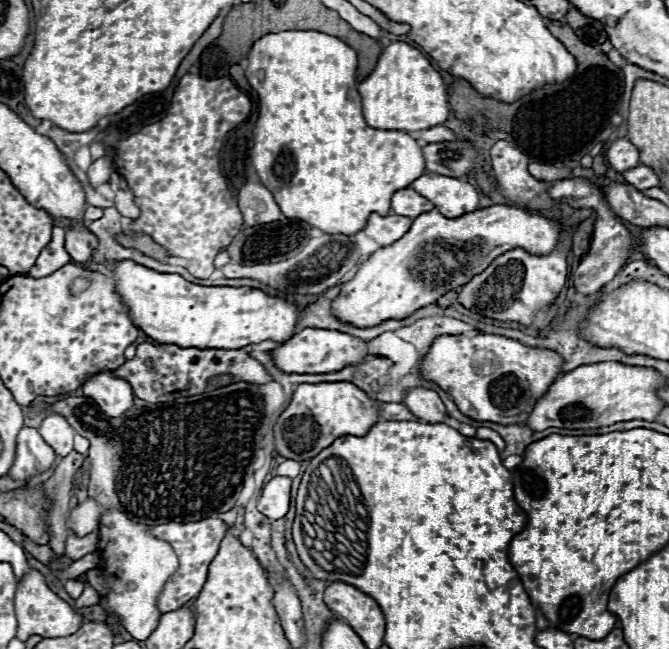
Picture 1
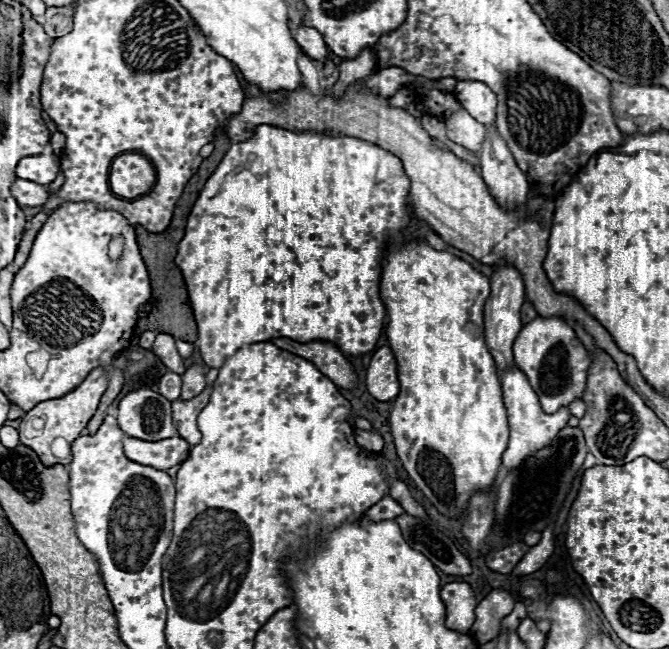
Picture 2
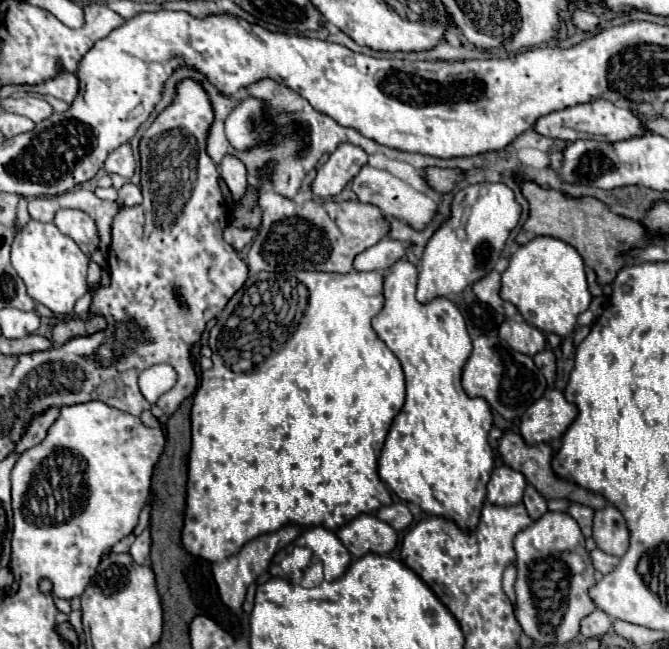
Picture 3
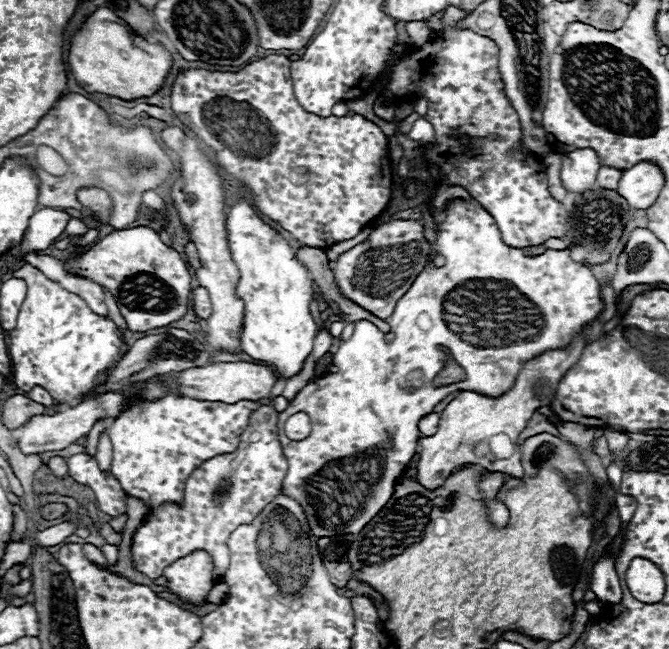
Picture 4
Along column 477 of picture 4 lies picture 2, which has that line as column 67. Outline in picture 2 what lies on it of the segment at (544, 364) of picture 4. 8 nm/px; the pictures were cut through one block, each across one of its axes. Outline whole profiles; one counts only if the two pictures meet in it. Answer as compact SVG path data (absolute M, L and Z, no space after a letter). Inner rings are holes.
M96 368L88 374L88 378L78 386L74 388L72 392L60 396L60 398L54 398L54 400L46 400L46 402L40 402L36 404L30 412L24 414L22 418L22 424L18 426L18 434L20 434L20 442L28 448L32 448L40 462L44 466L54 466L54 464L70 464L72 458L66 456L66 458L58 458L52 454L52 442L56 438L64 438L66 442L72 442L76 440L76 436L80 436L80 432L86 428L88 420L92 418L92 414L96 412L98 408L98 402L100 402L100 396L104 394L104 388L108 386L108 374L102 370L102 368Z

